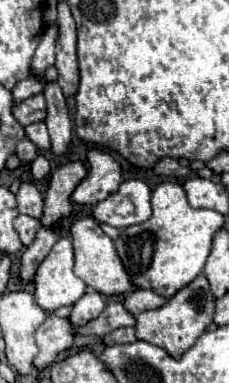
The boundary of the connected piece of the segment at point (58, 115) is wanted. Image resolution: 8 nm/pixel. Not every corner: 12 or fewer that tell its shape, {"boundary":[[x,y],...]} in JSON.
{"boundary":[[46,83],[46,127],[52,151],[62,155],[72,137],[62,89]]}

